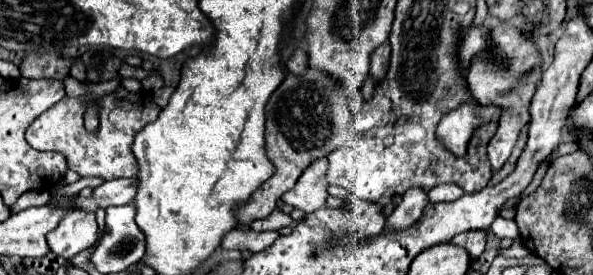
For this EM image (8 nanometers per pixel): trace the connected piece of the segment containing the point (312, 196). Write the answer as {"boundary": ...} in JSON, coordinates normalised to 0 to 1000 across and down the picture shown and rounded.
{"boundary":[[[538,575],[538,582],[528,582],[514,618],[511,633],[504,640],[501,669],[481,698],[474,713],[474,727],[494,756],[508,756],[514,764],[518,778],[521,771],[531,771],[538,756],[548,749],[551,735],[551,655],[548,655],[548,633],[551,633],[551,575]]]}

